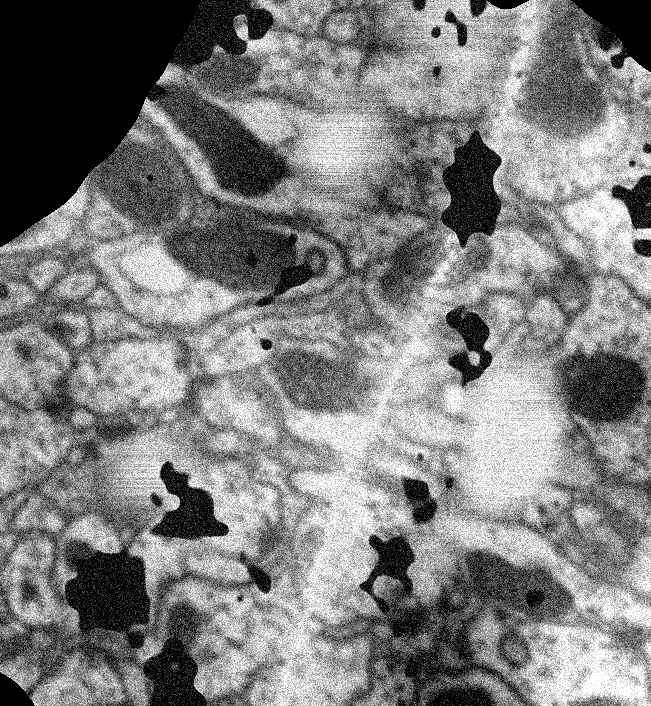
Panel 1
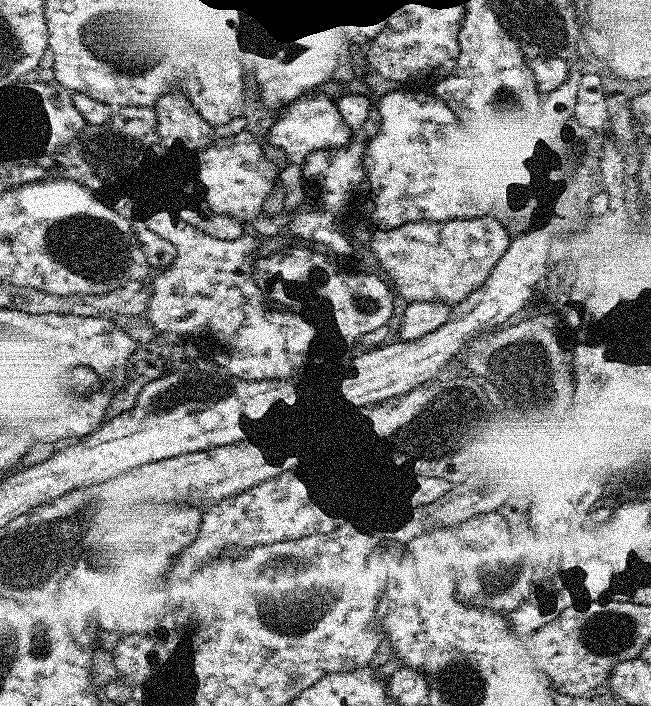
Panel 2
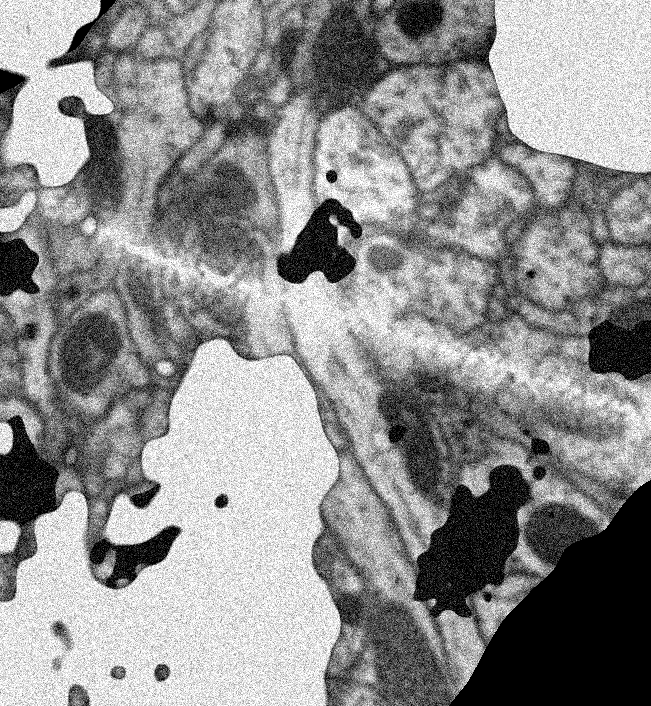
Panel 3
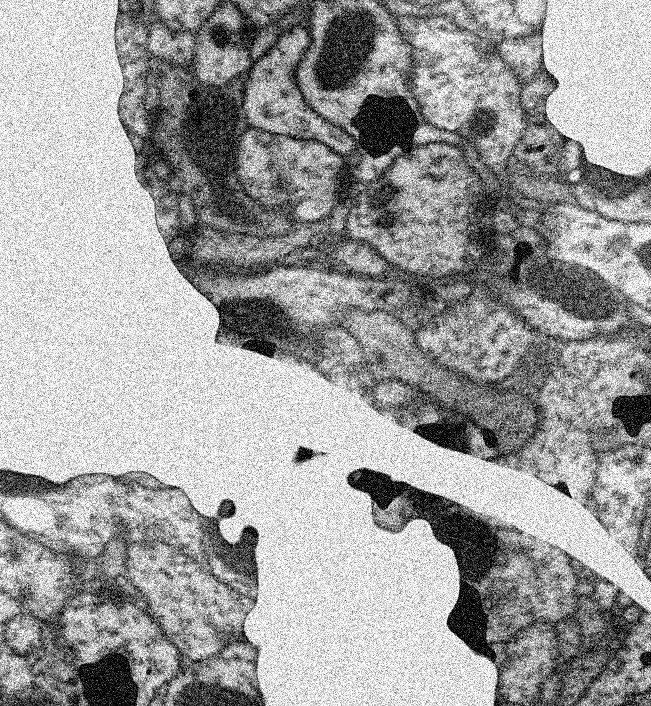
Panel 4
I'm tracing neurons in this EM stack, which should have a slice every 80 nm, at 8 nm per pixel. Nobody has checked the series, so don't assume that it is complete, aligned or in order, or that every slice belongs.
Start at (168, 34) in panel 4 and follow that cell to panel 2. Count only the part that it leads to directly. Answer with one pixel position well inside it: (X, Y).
(590, 111)

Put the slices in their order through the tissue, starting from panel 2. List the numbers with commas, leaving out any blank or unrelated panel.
2, 3, 1, 4

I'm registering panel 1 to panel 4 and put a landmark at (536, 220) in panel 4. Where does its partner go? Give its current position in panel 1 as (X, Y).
(445, 617)

